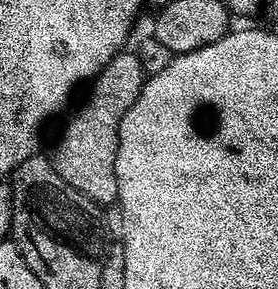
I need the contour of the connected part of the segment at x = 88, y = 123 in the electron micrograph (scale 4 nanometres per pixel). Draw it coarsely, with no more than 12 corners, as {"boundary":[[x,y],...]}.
{"boundary":[[117,53],[89,82],[52,152],[99,207],[118,199],[122,116],[148,76]]}

